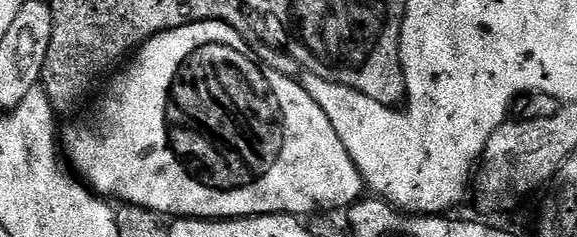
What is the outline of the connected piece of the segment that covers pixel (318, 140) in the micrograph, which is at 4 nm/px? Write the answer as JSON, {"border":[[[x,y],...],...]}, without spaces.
{"border":[[[209,20],[199,24],[180,26],[171,32],[162,32],[158,36],[153,36],[137,49],[133,59],[118,74],[119,76],[107,86],[106,93],[98,104],[98,113],[95,114],[94,120],[84,121],[79,128],[72,129],[67,136],[66,133],[64,136],[64,156],[68,164],[70,159],[69,167],[103,198],[109,198],[111,201],[122,200],[118,202],[123,205],[135,204],[152,210],[163,218],[241,220],[251,216],[279,214],[299,218],[306,218],[311,214],[330,214],[326,212],[332,211],[333,208],[345,210],[363,195],[362,175],[358,173],[358,168],[352,162],[348,150],[344,150],[344,142],[340,142],[336,130],[332,130],[332,122],[328,122],[328,114],[324,114],[324,110],[316,106],[312,94],[308,94],[308,90],[304,90],[295,77],[285,76],[271,68],[263,68],[258,62],[257,55],[246,44],[244,38],[228,24]]]}

